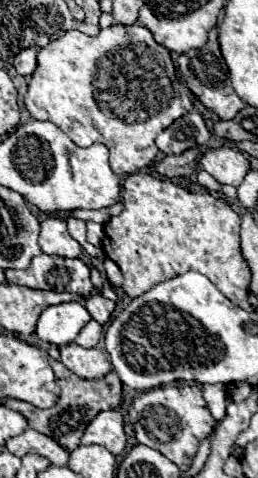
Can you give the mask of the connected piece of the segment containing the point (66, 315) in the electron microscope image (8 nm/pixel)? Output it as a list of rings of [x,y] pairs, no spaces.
[[[80,302],[56,304],[40,314],[36,324],[36,334],[44,342],[64,346],[74,342],[74,338],[88,320],[92,320],[92,316]]]

